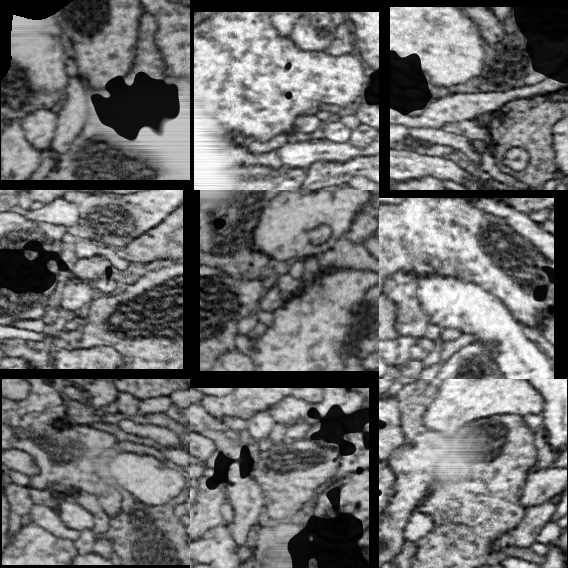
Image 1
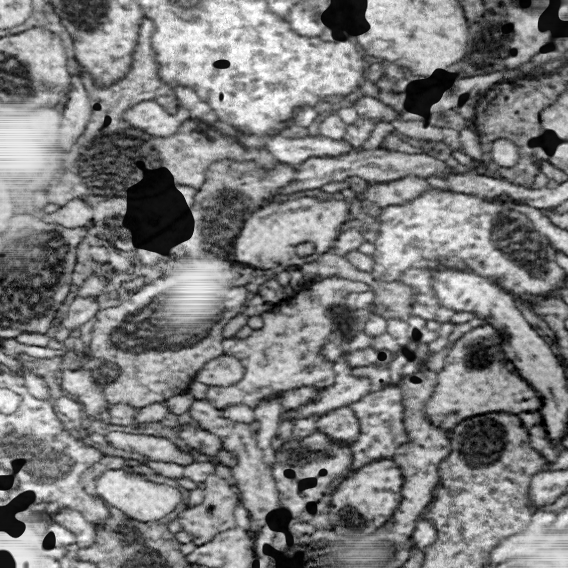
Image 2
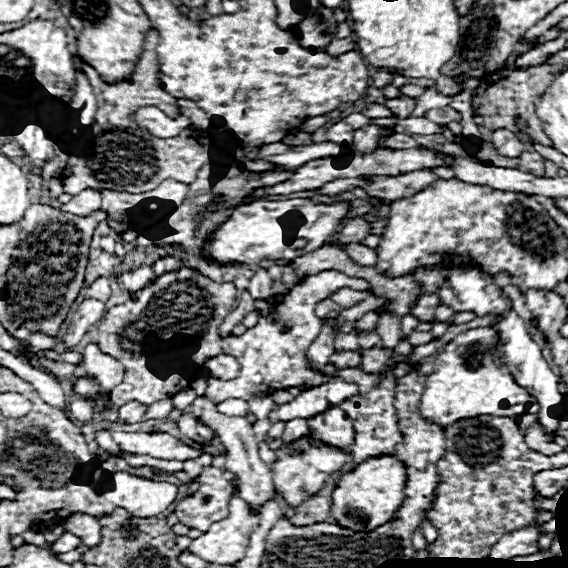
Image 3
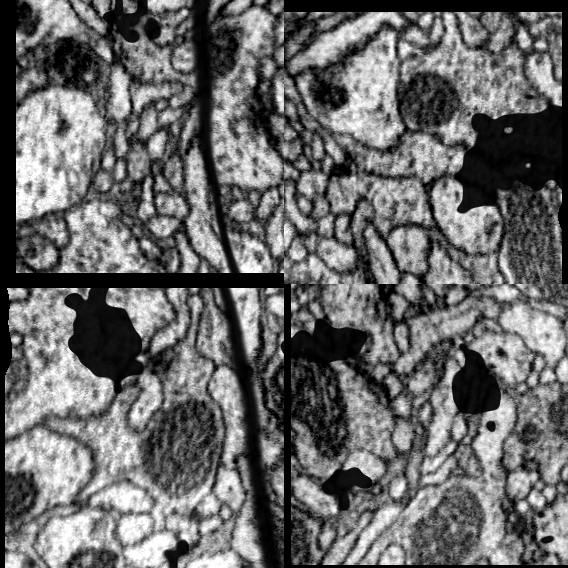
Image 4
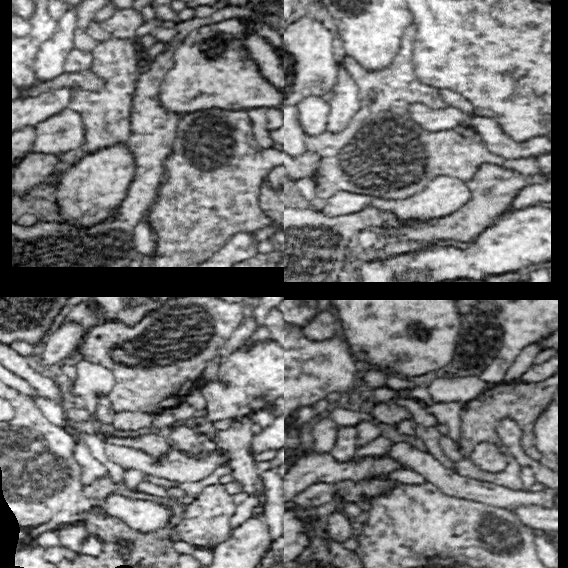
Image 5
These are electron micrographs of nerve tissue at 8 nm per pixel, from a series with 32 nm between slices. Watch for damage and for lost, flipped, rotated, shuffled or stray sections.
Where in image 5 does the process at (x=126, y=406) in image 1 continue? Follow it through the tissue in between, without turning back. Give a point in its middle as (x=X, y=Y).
(x=126, y=421)

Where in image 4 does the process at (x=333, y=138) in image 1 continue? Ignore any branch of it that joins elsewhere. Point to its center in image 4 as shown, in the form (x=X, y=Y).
(x=162, y=226)

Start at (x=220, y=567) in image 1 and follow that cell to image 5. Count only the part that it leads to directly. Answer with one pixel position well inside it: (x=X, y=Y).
(x=236, y=559)

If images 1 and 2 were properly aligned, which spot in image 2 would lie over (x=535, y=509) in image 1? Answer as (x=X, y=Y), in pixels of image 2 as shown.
(x=539, y=515)

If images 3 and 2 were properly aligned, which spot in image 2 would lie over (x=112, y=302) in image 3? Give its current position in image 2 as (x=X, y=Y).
(x=104, y=304)

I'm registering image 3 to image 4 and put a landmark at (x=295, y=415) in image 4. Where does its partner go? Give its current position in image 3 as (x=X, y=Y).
(x=153, y=304)

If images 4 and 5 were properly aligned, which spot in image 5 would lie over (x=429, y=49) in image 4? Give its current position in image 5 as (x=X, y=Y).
(x=258, y=139)

